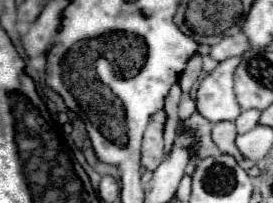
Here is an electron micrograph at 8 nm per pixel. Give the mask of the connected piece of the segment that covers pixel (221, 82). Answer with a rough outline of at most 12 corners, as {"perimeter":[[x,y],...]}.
{"perimeter":[[221,61],[199,85],[197,109],[211,123],[235,121],[241,107],[233,71]]}

